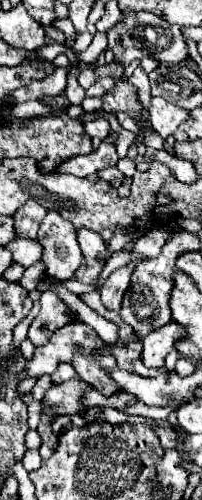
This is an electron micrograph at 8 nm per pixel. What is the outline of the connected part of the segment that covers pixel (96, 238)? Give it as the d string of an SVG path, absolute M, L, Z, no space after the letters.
M86 228L78 230L78 242L80 242L80 250L86 258L86 268L80 274L76 274L76 278L84 284L94 284L104 268L106 258L110 256L110 252L106 250L102 236L94 234L92 230L86 230Z

